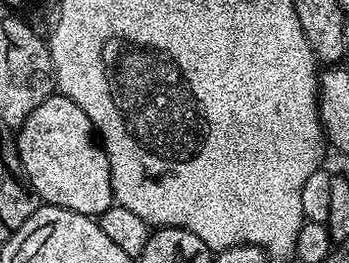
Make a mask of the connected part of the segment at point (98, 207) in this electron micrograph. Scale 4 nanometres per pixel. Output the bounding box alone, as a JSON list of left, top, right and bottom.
[17,95,115,217]

